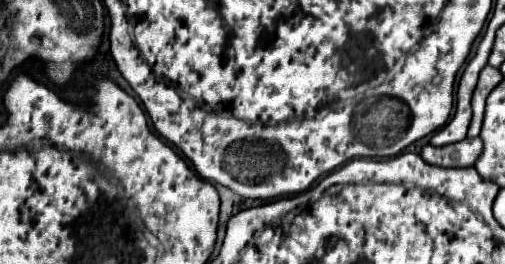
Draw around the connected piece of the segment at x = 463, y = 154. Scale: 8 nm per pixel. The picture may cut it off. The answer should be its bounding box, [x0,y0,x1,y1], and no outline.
[422,138,482,168]

